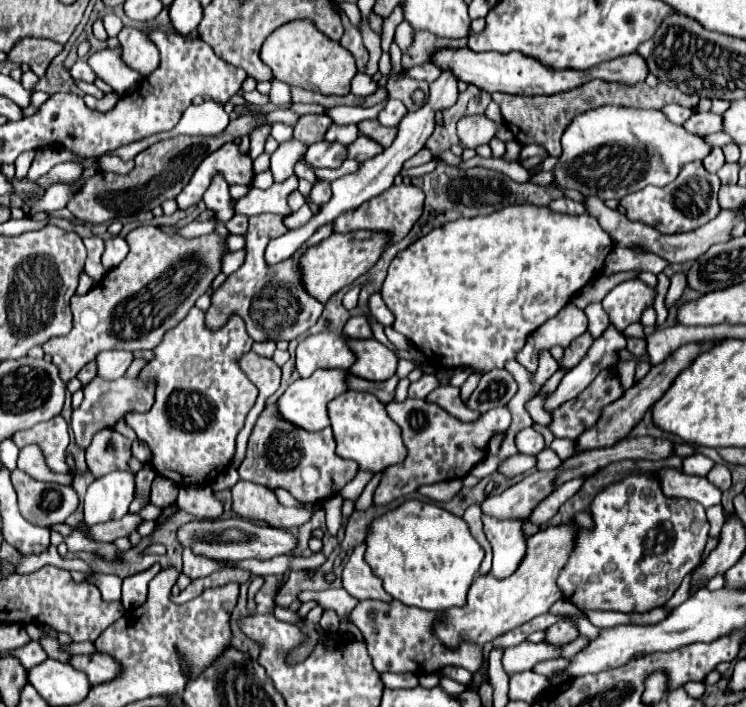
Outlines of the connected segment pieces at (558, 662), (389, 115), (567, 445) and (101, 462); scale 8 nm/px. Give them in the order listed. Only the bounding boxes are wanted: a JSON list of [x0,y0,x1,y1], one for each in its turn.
[[534,657,570,677],[378,99,408,127],[554,439,574,459],[86,429,130,477]]

